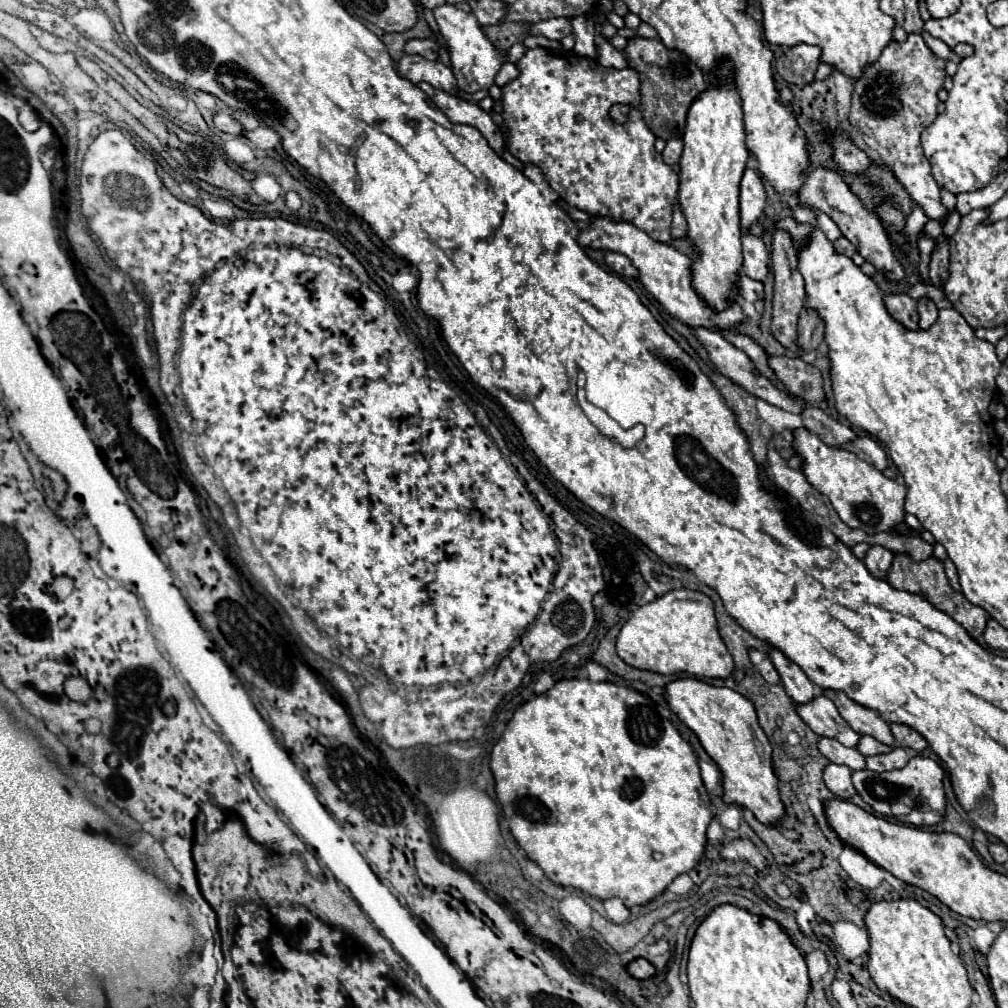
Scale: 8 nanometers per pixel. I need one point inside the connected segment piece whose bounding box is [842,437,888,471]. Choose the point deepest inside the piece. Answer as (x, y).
(867, 449)

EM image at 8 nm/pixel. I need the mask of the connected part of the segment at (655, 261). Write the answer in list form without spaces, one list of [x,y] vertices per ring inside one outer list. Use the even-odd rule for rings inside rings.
[[[598,217],[590,221],[578,235],[578,243],[594,249],[610,249],[624,253],[634,267],[640,271],[640,281],[644,287],[658,299],[658,303],[680,321],[692,327],[706,327],[706,329],[730,329],[734,325],[744,323],[744,311],[738,299],[732,299],[724,311],[712,309],[692,287],[692,259],[672,245],[652,241],[642,229],[634,227],[632,223],[614,223],[608,217]]]

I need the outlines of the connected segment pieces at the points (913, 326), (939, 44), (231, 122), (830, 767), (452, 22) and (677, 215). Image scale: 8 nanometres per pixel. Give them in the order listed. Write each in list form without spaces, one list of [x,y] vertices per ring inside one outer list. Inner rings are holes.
[[[886,295],[884,297],[884,305],[886,311],[898,321],[902,323],[906,329],[916,331],[918,329],[918,311],[916,311],[916,301],[910,295]]]
[[[922,31],[922,39],[926,41],[926,45],[938,55],[938,57],[942,57],[944,61],[954,61],[954,63],[960,63],[960,57],[944,43],[944,41],[940,41],[940,39],[936,39],[936,37],[932,37],[930,33],[926,33],[926,31]]]
[[[220,111],[220,113],[214,115],[214,127],[216,127],[218,131],[224,131],[224,133],[244,135],[242,125],[240,125],[232,115],[228,115],[228,113],[224,113],[224,111]]]
[[[828,763],[824,769],[824,783],[840,799],[850,799],[856,793],[850,781],[850,769],[846,765]]]
[[[444,3],[444,5],[440,5],[440,7],[434,9],[434,17],[436,17],[436,23],[438,23],[440,35],[442,35],[442,39],[448,45],[450,67],[452,67],[452,73],[454,73],[454,77],[458,81],[460,91],[472,95],[476,91],[490,89],[490,85],[494,85],[496,73],[508,61],[508,53],[504,53],[504,51],[500,51],[500,49],[496,49],[492,45],[492,41],[486,37],[486,33],[478,25],[478,21],[476,21],[476,17],[474,17],[472,11],[466,13],[462,9],[454,7],[454,5]]]
[[[674,201],[674,215],[672,215],[672,237],[680,239],[686,235],[686,217],[682,215],[682,209],[678,201]]]

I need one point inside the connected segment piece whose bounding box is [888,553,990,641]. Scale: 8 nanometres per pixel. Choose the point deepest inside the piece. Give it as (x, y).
(927, 577)

